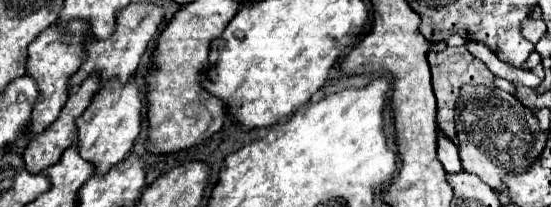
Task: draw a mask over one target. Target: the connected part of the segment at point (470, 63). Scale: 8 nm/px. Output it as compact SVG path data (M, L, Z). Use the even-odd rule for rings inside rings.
M460 46L460 48L446 48L442 52L428 52L428 62L430 62L430 68L432 68L432 86L434 86L434 96L438 100L438 128L440 132L454 140L456 138L456 128L454 128L454 114L456 114L456 104L458 104L458 98L460 98L460 88L464 84L482 84L482 86L488 86L488 88L496 88L494 80L496 76L486 68L486 64L478 58L474 58L466 46Z

